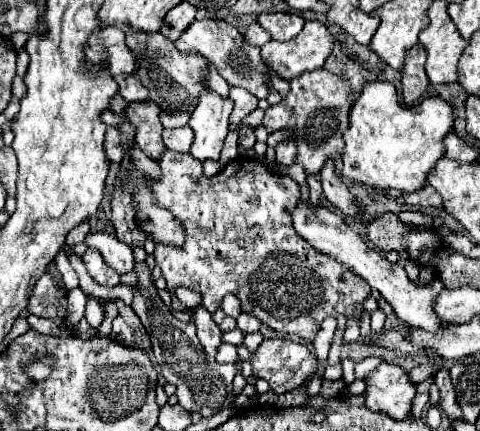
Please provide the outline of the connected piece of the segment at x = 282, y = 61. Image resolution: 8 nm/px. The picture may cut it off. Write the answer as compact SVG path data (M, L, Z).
M306 21L304 29L290 41L270 41L262 47L262 59L270 71L284 81L292 81L304 71L324 65L332 51L332 35L320 21Z

